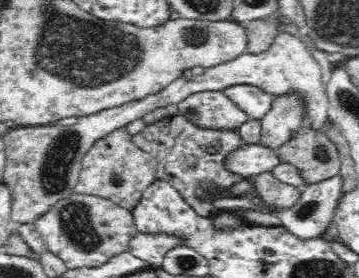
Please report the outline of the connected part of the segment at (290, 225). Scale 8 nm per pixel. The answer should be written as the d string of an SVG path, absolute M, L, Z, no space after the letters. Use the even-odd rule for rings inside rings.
M341 175L317 184L301 185L297 203L273 213L281 219L281 225L301 241L321 238L331 225L337 204L343 197L341 187Z

